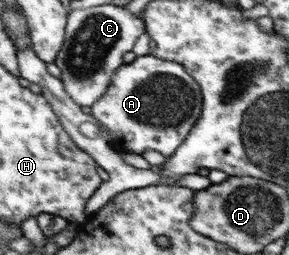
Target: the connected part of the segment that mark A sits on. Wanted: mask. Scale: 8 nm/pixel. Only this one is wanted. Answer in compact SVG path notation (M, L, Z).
M151 54L138 56L130 63L124 63L114 73L112 78L112 84L108 86L108 89L100 96L100 99L91 106L91 115L95 117L100 124L102 124L110 132L111 146L117 151L123 151L127 153L142 154L145 150L156 150L163 154L163 156L171 156L177 150L177 147L186 139L191 128L197 119L200 117L202 111L202 92L199 84L195 82L195 79L185 72L182 64L178 62L171 62L170 60L161 60L157 56Z

